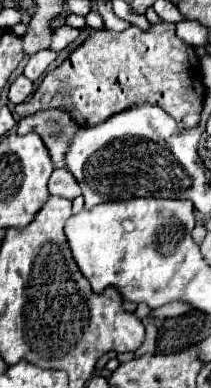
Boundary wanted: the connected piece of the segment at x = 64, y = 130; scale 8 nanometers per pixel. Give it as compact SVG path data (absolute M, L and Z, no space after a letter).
M40 110L36 114L20 118L16 124L18 134L36 132L42 136L46 148L50 150L52 162L56 166L64 166L62 160L64 160L70 136L74 136L78 128L80 126L74 124L74 120L70 120L62 110Z

